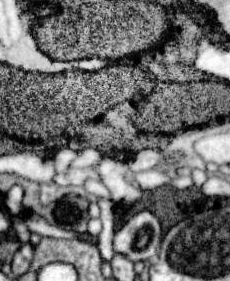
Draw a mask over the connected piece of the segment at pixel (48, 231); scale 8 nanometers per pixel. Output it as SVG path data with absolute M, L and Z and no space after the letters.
M29 215L25 222L31 233L36 233L41 237L72 239L77 236L74 231L63 228L61 225L51 225L37 215Z

